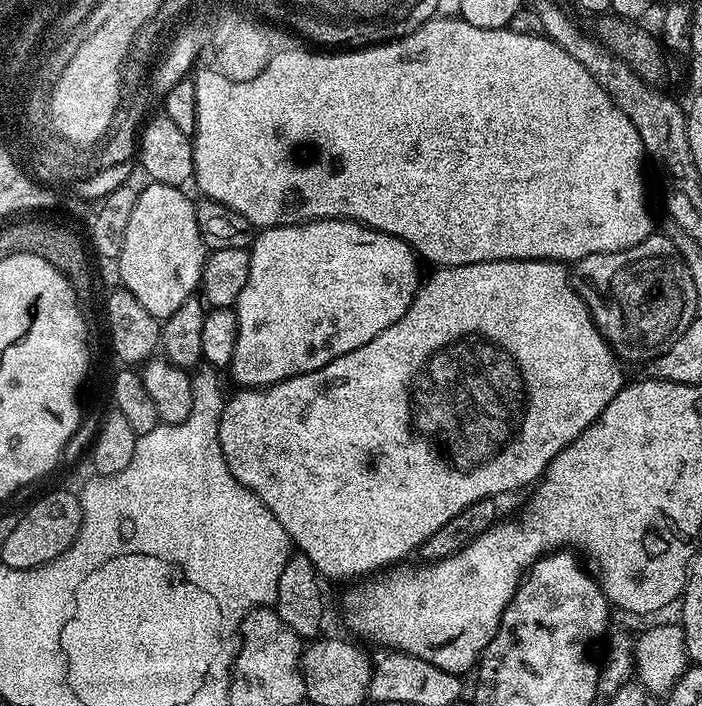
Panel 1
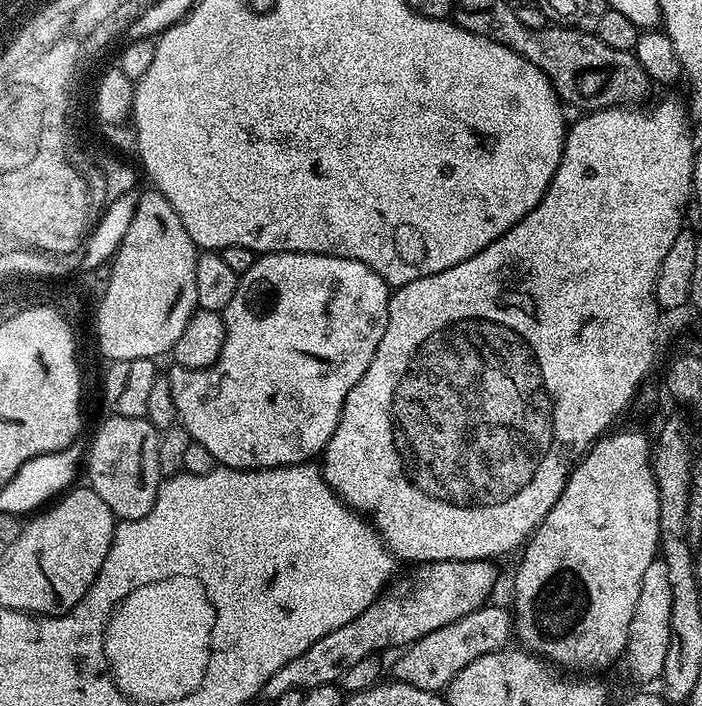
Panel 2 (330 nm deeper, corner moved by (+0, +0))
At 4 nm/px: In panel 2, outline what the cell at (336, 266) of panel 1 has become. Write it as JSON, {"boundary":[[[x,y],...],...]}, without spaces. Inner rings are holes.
{"boundary":[[[270,252],[261,255],[254,262],[254,266],[250,266],[250,270],[246,270],[240,276],[238,282],[238,290],[234,290],[234,298],[230,298],[230,306],[226,306],[223,310],[224,325],[226,326],[226,346],[222,346],[222,354],[218,354],[216,361],[209,368],[181,368],[173,367],[173,372],[166,376],[172,397],[174,398],[174,406],[178,417],[179,427],[185,428],[191,434],[193,441],[202,446],[206,446],[206,450],[210,450],[210,454],[214,454],[217,465],[225,468],[285,468],[291,464],[303,464],[311,461],[313,458],[319,457],[327,448],[330,438],[334,434],[334,430],[340,421],[340,415],[344,409],[344,399],[350,390],[354,390],[354,386],[358,386],[358,378],[362,378],[362,374],[366,374],[366,366],[370,366],[370,362],[374,358],[374,354],[378,350],[378,342],[382,342],[382,334],[386,334],[386,326],[388,325],[388,297],[390,295],[390,286],[378,274],[374,274],[374,270],[370,270],[370,266],[366,266],[357,260],[350,258],[338,258],[337,256],[323,256],[322,254],[310,254],[309,252]]]}

